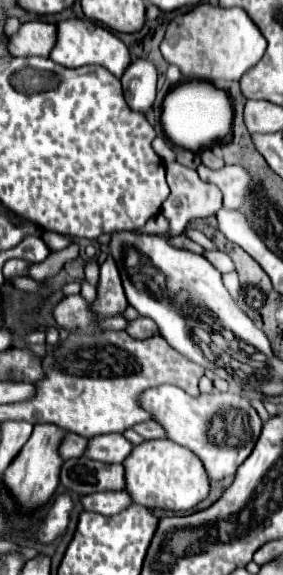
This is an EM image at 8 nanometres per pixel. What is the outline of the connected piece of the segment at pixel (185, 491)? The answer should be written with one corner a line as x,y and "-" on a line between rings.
152,439
142,441
132,449
126,457
126,491
130,499
148,509
172,509
172,511
188,511
194,509
200,501
208,497
210,481
206,469
200,459
186,447
170,441
170,439

